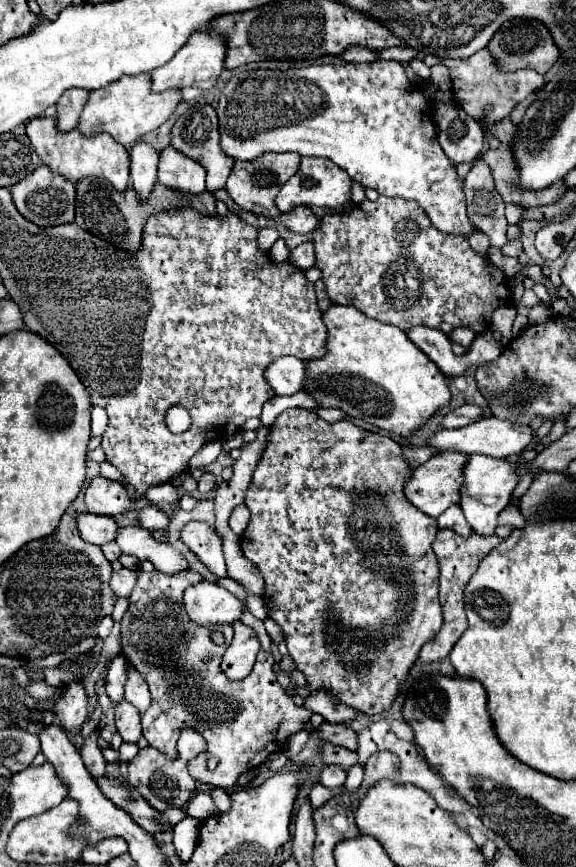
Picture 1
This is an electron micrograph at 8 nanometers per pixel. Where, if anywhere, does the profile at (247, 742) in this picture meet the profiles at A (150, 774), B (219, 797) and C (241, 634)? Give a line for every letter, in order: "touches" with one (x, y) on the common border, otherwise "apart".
A: touches (162, 753)
B: touches (220, 787)
C: touches (224, 652)

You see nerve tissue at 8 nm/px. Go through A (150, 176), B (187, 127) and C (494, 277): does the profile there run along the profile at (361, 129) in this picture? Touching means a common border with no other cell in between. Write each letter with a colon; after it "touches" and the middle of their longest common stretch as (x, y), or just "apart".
A: apart
B: touches (220, 146)
C: touches (425, 212)

